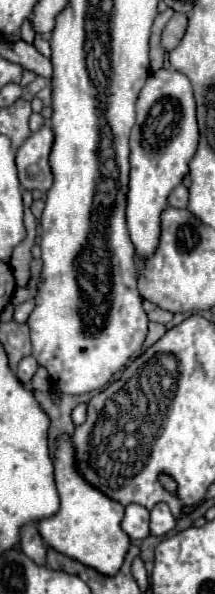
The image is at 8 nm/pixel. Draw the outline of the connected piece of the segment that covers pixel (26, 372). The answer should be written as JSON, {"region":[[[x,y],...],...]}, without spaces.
{"region":[[[25,356],[25,358],[19,362],[19,366],[17,366],[17,378],[19,378],[21,382],[29,382],[29,380],[33,378],[33,374],[35,374],[37,368],[39,368],[37,360],[35,360],[33,356]]]}

